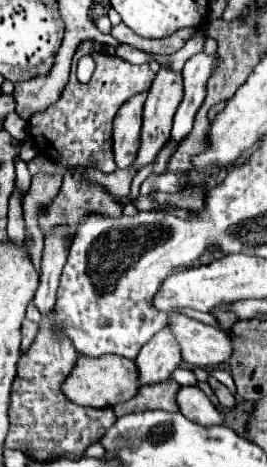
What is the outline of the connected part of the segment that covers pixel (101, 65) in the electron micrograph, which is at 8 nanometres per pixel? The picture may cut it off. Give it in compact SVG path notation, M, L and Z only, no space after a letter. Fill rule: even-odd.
M86 40L78 46L74 60L72 60L72 72L70 82L66 84L58 104L50 106L46 112L40 112L38 116L32 116L30 120L30 134L34 136L34 142L40 150L44 150L50 158L60 162L66 168L86 168L94 166L104 174L110 174L116 170L114 156L112 156L112 123L118 108L132 96L136 96L142 90L148 90L152 84L152 70L148 64L134 66L118 56L108 56L104 52L96 52L92 48L92 42ZM92 54L96 62L96 74L88 84L80 84L76 80L76 62L84 56Z

